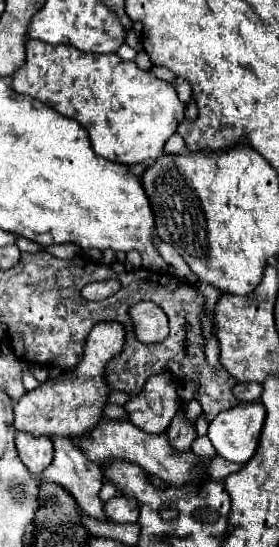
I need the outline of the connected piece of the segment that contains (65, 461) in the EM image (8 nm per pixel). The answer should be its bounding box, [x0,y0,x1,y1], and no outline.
[42,438,110,522]

